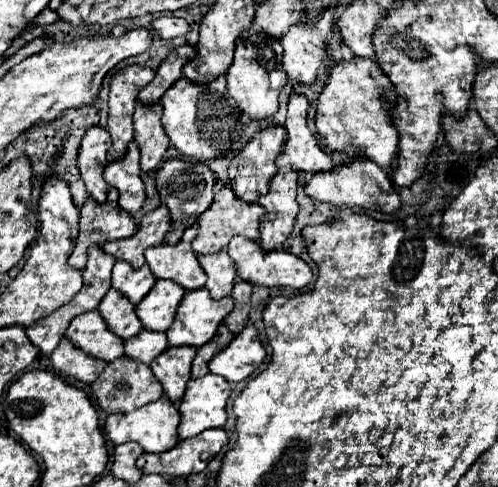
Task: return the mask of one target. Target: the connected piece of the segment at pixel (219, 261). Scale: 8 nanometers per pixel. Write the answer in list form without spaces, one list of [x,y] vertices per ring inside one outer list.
[[[220,251],[216,255],[200,255],[198,261],[208,275],[206,289],[210,291],[210,295],[214,299],[222,299],[222,297],[230,295],[230,291],[238,279],[236,267],[234,267],[234,261],[230,259],[230,255],[226,251]]]

